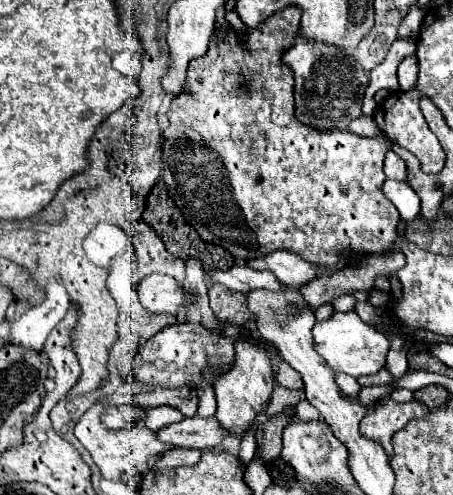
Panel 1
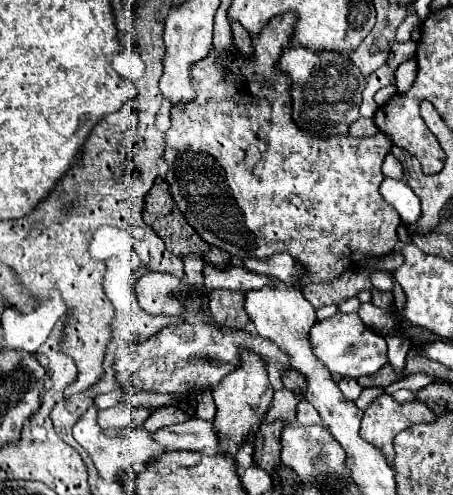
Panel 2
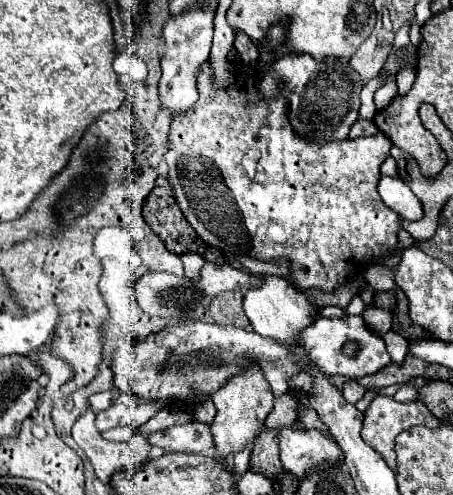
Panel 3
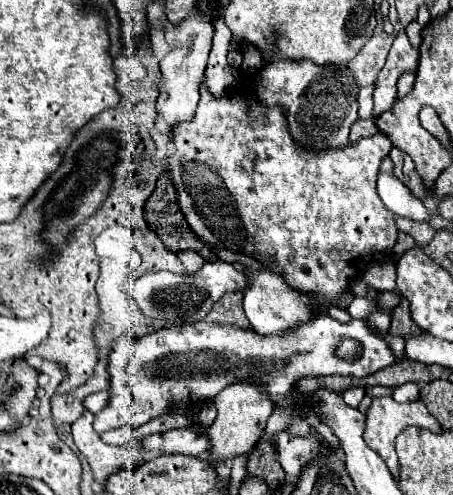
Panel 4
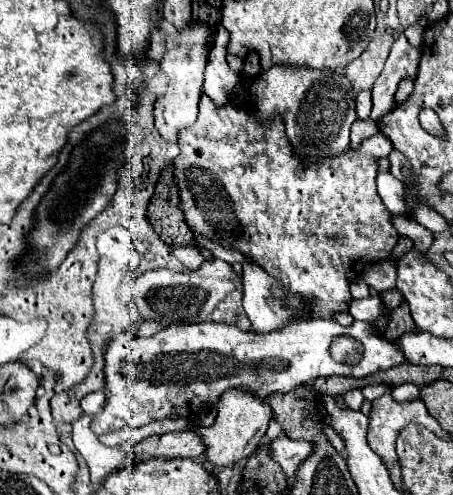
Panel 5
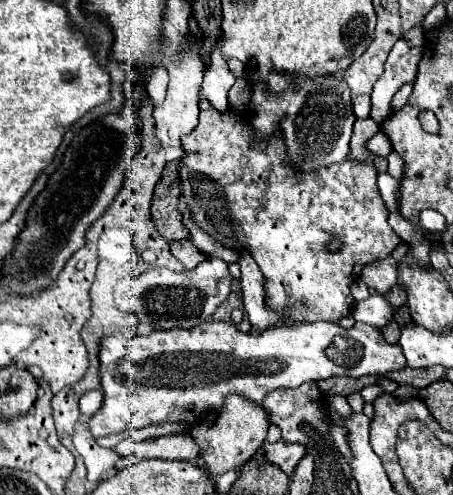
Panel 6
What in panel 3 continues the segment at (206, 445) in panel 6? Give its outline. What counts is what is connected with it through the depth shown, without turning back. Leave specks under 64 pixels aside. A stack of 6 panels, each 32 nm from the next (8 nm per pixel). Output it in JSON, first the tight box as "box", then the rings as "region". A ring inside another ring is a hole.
{"box":[210,364,274,458],"region":[[[256,364],[248,372],[244,372],[244,376],[234,376],[234,380],[228,380],[226,388],[212,394],[212,400],[218,408],[218,414],[210,426],[216,444],[216,458],[226,458],[252,446],[274,406],[274,396],[272,392],[268,392],[268,382],[264,380],[264,374],[260,372],[260,368],[256,368]]]}

